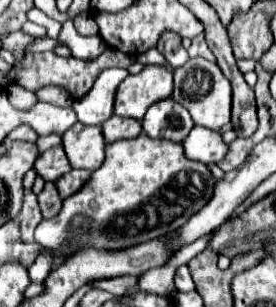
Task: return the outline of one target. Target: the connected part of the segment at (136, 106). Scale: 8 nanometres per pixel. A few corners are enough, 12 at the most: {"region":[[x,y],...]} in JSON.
{"region":[[145,65],[117,89],[115,115],[143,119],[171,97],[173,73]]}

